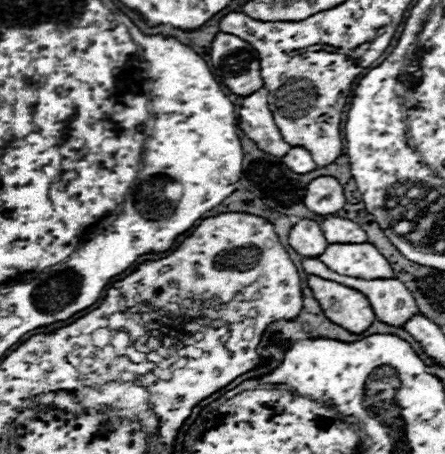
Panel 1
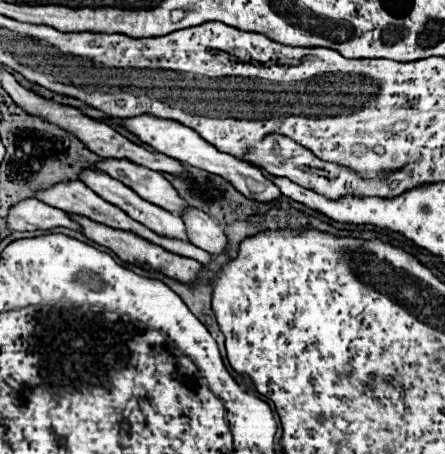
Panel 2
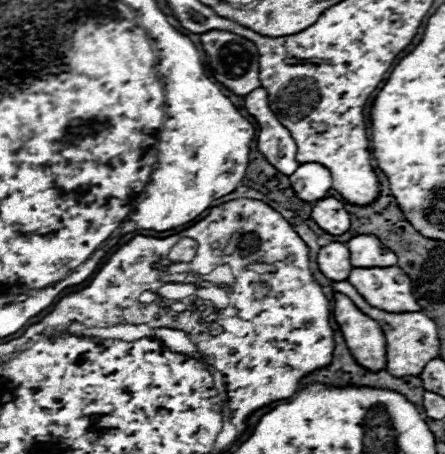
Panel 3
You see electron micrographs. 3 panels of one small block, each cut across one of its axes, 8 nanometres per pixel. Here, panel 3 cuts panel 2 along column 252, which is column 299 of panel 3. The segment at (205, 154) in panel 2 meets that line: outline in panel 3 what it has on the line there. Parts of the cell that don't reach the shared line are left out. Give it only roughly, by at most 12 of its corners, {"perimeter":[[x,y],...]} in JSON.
{"perimeter":[[308,162],[290,184],[300,200],[312,204],[332,188],[330,170]]}

